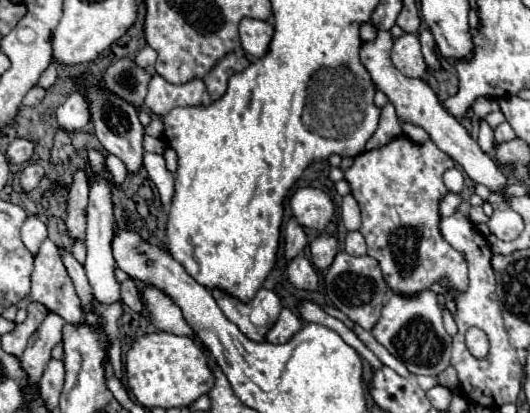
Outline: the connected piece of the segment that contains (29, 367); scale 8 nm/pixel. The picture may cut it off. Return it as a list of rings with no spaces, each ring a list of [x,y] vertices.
[[[50,312],[44,318],[44,322],[38,326],[38,330],[30,336],[30,342],[20,358],[22,370],[26,372],[30,386],[40,384],[46,364],[50,362],[50,352],[62,340],[62,326],[64,326],[64,320],[58,314]]]

